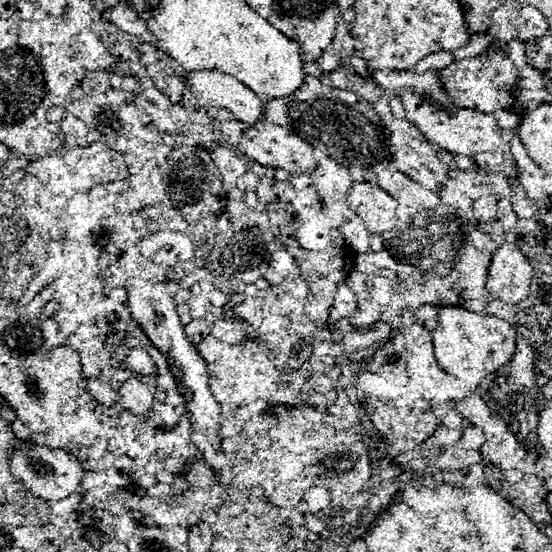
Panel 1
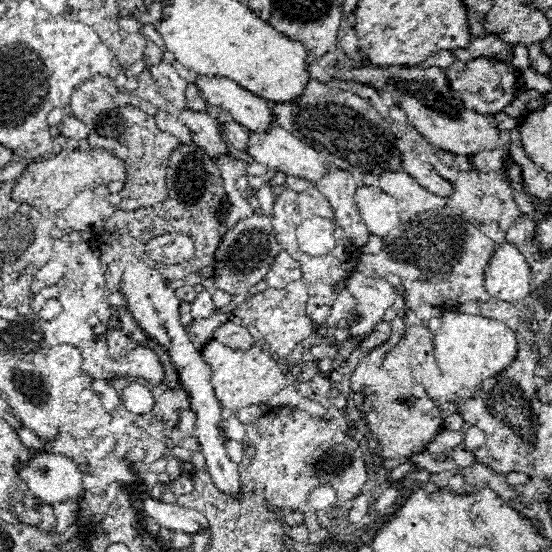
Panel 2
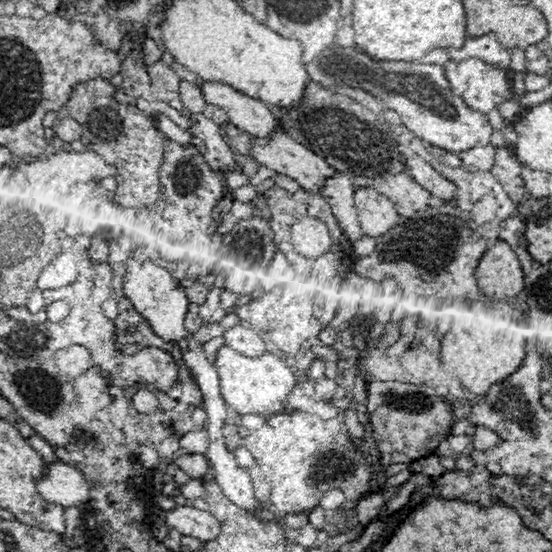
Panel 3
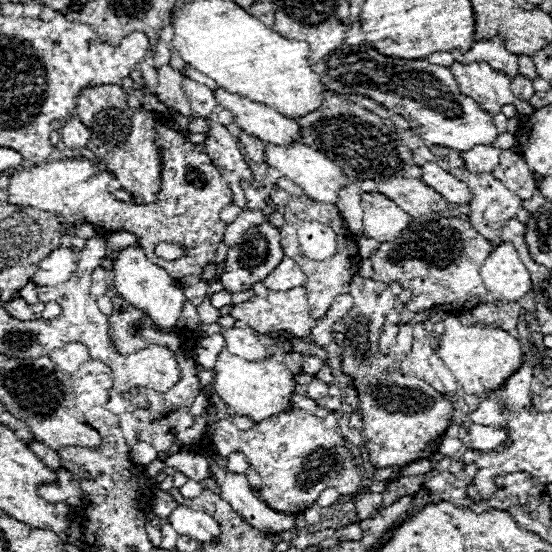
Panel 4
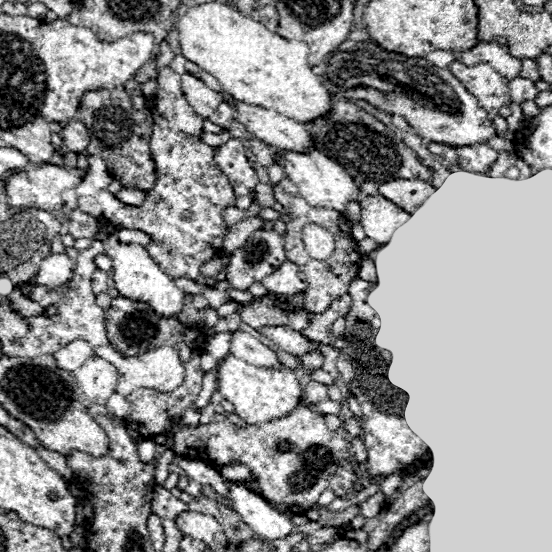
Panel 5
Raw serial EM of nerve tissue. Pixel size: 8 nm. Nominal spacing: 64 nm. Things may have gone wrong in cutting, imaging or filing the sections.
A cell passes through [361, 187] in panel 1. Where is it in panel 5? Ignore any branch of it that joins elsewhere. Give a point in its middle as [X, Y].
[385, 224]

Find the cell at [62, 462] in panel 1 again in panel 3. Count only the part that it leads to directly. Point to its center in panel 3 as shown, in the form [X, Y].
[66, 486]

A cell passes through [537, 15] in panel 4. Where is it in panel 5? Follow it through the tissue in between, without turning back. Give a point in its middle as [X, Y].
[528, 34]

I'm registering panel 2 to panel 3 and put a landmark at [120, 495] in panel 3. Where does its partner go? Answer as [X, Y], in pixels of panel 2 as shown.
[114, 493]

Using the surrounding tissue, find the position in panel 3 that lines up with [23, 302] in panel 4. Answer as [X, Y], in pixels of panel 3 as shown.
[29, 304]

